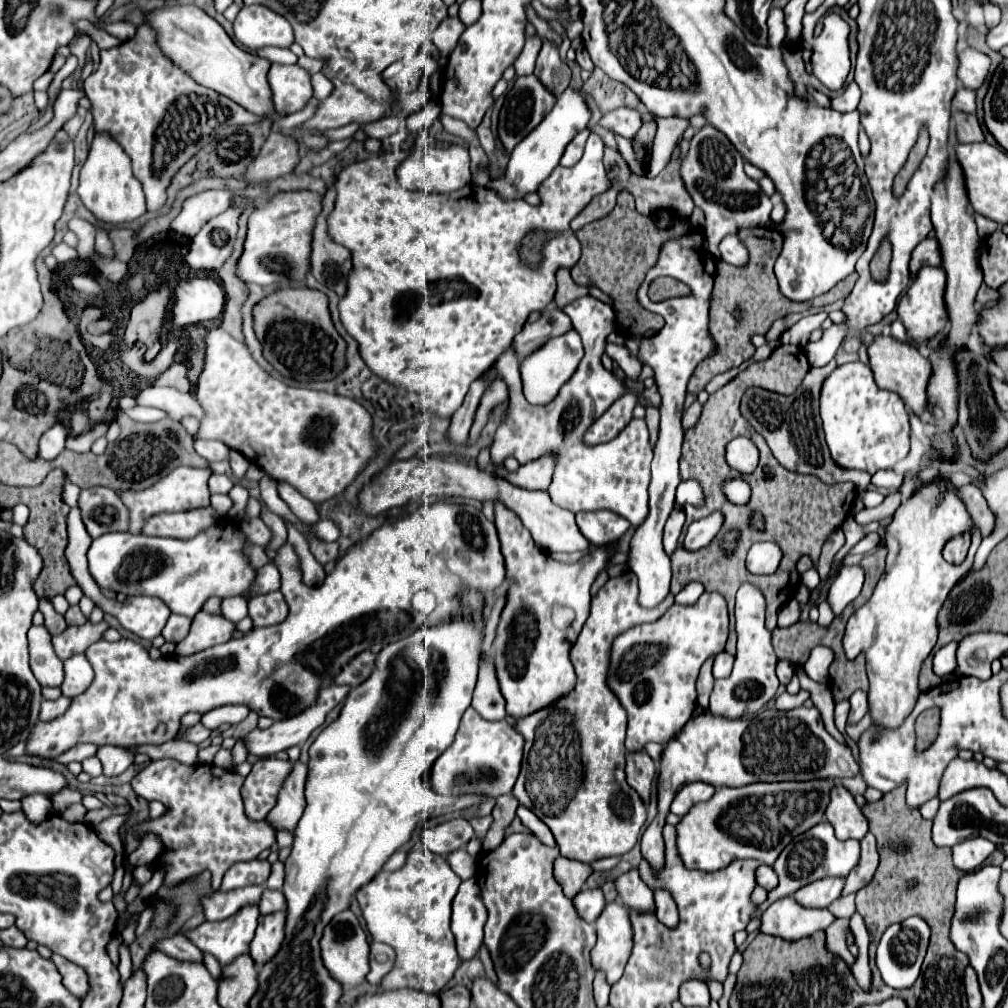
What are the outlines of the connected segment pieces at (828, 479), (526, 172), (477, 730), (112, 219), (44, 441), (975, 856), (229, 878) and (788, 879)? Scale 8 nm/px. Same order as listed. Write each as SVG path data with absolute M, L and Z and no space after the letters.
M835 361L821 369L809 369L803 383L797 387L791 395L779 395L765 389L747 389L741 399L741 415L751 423L751 427L765 437L769 449L773 451L775 459L789 471L807 473L819 477L823 483L841 483L841 481L853 481L861 489L871 481L871 475L855 469L843 469L839 467L829 453L829 447L825 443L821 417L819 417L819 393L823 381L829 377L829 373L837 367Z
M567 87L559 97L557 103L553 107L553 111L525 137L525 141L521 141L511 157L509 163L505 167L503 177L499 179L491 179L487 183L487 189L493 189L497 195L501 195L507 201L513 199L523 199L527 193L535 193L539 189L539 185L551 175L551 171L559 165L559 159L563 155L563 149L567 147L567 143L571 143L571 139L587 129L587 123L591 119L591 111L581 95L581 91Z
M473 707L465 711L453 745L435 761L431 768L430 783L436 793L465 795L475 793L487 799L497 799L511 793L523 759L523 737L503 721L485 721Z
M95 131L93 143L89 147L89 157L79 173L79 187L77 195L81 197L83 205L101 221L105 223L125 223L133 221L145 213L145 195L141 183L133 177L131 159L129 155L117 145L109 133Z
M53 425L47 429L39 439L39 457L41 459L55 459L65 449L67 429L65 425Z
M967 839L963 843L957 843L952 847L953 865L957 869L971 873L975 871L991 853L995 851L995 845L987 839Z
M253 859L253 861L243 861L243 863L235 863L227 869L223 883L221 883L221 891L229 891L229 889L237 889L237 887L245 887L245 885L261 885L267 881L271 873L271 865L269 861L261 861L261 859Z
M823 821L819 825L815 825L813 829L801 833L801 837L795 837L785 849L783 853L777 857L777 861L773 863L773 869L779 877L779 885L775 889L771 889L767 893L767 899L753 911L753 917L761 917L765 913L765 909L781 899L781 897L787 897L787 895L793 895L797 889L799 889L799 879L803 879L803 883L811 883L811 881L817 881L817 879L823 879L827 875L831 877L847 877L849 871L857 865L859 861L859 841L839 841L833 833L833 827Z

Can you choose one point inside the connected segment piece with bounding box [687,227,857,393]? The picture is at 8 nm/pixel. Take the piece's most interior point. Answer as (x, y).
(752, 290)

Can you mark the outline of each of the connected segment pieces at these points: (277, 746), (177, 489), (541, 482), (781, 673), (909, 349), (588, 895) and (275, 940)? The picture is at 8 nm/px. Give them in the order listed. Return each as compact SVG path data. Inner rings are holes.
M333 683L329 689L321 689L321 693L317 695L315 705L311 705L311 707L305 709L303 713L297 713L297 717L287 717L287 719L275 721L269 729L253 729L253 731L245 737L249 753L253 753L253 755L257 755L257 757L271 757L271 755L275 755L275 753L279 753L279 751L285 751L285 749L289 749L289 747L293 747L293 745L297 745L297 743L305 743L307 737L309 737L317 727L323 725L327 713L347 697L349 689L351 689L349 685L335 685L335 683Z
M177 467L173 473L151 485L149 489L143 491L117 491L125 507L129 509L129 533L141 533L141 527L147 517L155 513L173 513L173 511L191 511L199 507L209 505L209 491L211 493L229 493L233 487L233 481L227 475L217 475L213 473L211 477L209 469L195 469L195 467ZM207 479L209 479L209 489L207 489Z
M541 457L533 463L527 463L523 467L519 467L517 471L507 471L501 463L495 463L491 461L491 473L497 473L501 475L503 479L507 479L509 483L517 485L517 487L523 487L523 489L531 489L531 491L545 491L551 483L551 475L553 475L553 469L555 469L555 457Z
M779 661L777 663L777 677L779 677L779 681L783 685L789 683L789 679L793 677L793 673L795 673L795 669L793 669L793 665L789 661Z
M877 335L873 339L873 343L869 345L867 353L869 353L869 367L875 375L875 383L881 389L897 393L913 413L923 415L927 409L927 391L925 389L927 389L927 383L931 377L931 363L917 351L917 347L911 343L887 337L887 335Z
M581 889L581 893L577 893L577 897L573 897L571 901L577 909L577 915L583 917L587 923L593 923L607 905L601 889Z
M285 911L269 913L259 917L259 925L255 937L249 945L249 955L257 965L269 961L281 947L285 937Z

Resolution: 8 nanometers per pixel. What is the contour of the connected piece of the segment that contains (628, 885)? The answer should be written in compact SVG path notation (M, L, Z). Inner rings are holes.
M637 869L619 875L613 883L623 905L631 907L637 913L655 913L653 891L641 881Z

